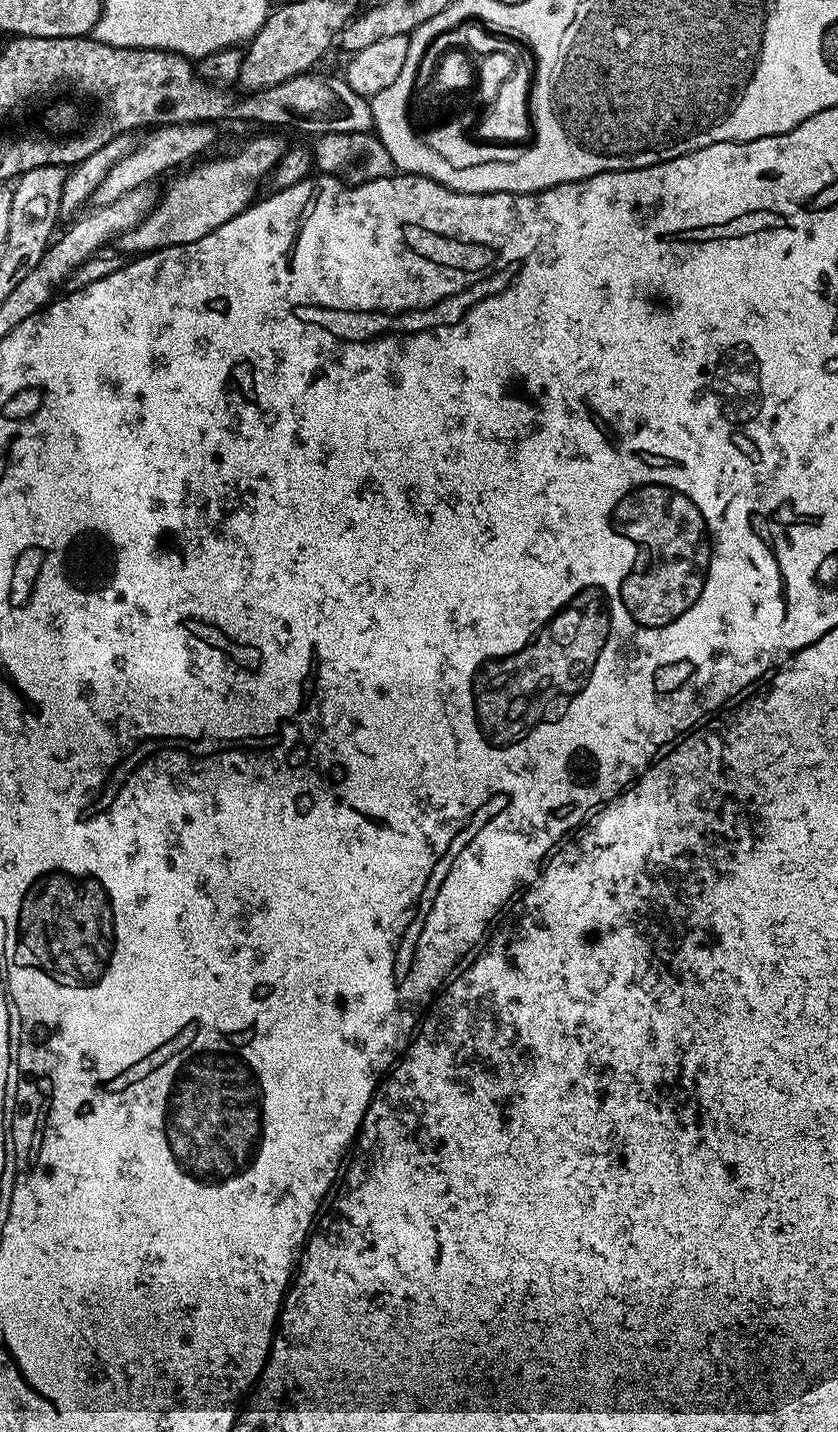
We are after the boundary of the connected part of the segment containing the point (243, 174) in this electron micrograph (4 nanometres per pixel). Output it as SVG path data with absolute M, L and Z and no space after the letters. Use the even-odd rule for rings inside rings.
M252 136L229 156L220 156L217 160L205 159L200 162L205 164L197 163L192 166L197 168L189 167L184 170L189 172L181 171L181 176L165 192L159 193L148 217L138 227L118 237L118 245L122 251L132 252L128 254L147 254L175 244L189 244L210 234L253 203L257 195L256 187L263 180L265 183L285 151L286 144L280 136Z

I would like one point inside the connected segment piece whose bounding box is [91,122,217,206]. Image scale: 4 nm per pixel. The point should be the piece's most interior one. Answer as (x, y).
(169, 145)

